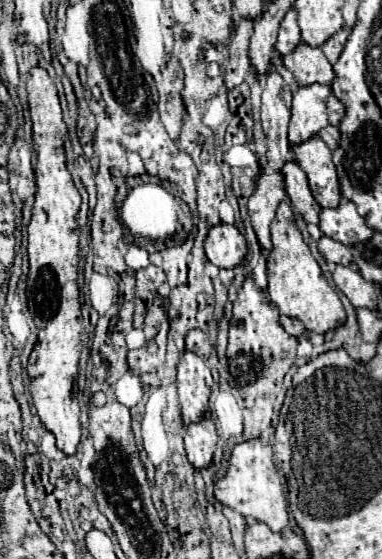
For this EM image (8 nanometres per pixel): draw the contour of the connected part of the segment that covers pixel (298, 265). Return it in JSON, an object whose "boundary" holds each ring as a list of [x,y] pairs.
{"boundary":[[[281,202],[277,208],[277,216],[271,222],[271,238],[273,238],[273,252],[267,260],[269,296],[271,302],[281,310],[281,314],[299,318],[309,332],[317,334],[325,334],[327,330],[345,324],[347,314],[343,310],[343,304],[335,294],[335,290],[329,286],[327,278],[323,276],[317,260],[311,256],[309,246],[305,244],[295,224],[293,210],[287,202]]]}

